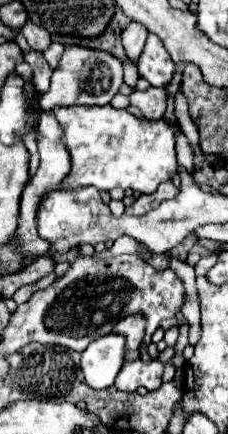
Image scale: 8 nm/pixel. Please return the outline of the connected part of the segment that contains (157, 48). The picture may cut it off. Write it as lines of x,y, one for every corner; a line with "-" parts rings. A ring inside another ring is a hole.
150,33
146,39
144,51
138,59
138,73
152,87
164,87
174,73
174,61
166,53
162,41
158,41
158,37
154,37
154,33

